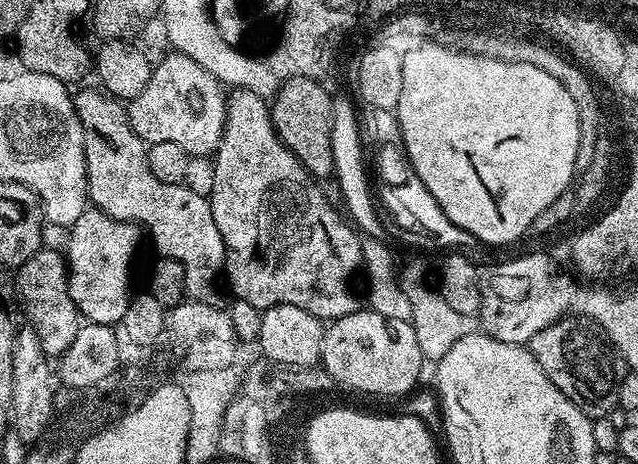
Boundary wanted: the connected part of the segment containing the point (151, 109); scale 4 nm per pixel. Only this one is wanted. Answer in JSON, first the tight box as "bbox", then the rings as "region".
{"bbox":[126,52,228,157],"region":[[[183,52],[170,55],[165,57],[160,64],[158,61],[152,67],[149,86],[145,86],[145,90],[141,90],[141,94],[137,94],[137,98],[133,98],[126,105],[127,117],[135,133],[148,146],[157,142],[174,142],[175,145],[181,146],[181,150],[185,150],[190,157],[210,157],[219,149],[219,143],[227,125],[228,93],[218,77],[209,70],[205,70],[205,66],[201,66],[193,58]]]}

